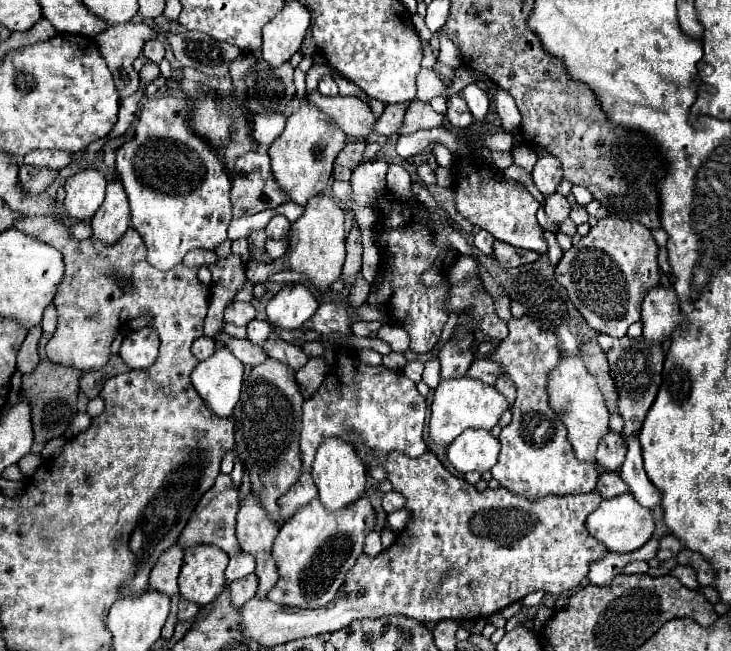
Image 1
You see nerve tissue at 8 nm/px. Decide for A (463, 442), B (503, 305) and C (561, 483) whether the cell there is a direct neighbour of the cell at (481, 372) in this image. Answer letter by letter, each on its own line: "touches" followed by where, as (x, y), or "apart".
A: apart
B: apart
C: touches (497, 363)

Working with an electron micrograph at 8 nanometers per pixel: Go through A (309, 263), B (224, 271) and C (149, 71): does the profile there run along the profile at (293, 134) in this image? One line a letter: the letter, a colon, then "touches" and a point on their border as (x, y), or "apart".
A: touches (313, 195)
B: apart
C: apart

